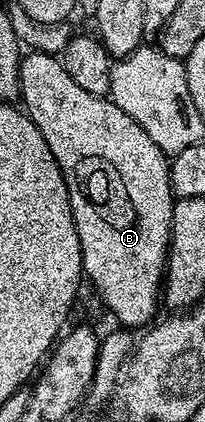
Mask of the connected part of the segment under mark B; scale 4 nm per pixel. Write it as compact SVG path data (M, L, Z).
M28 51L20 59L19 95L27 116L37 126L37 130L41 130L41 138L45 138L45 142L49 142L49 150L53 150L53 158L57 158L57 166L61 166L63 171L77 238L81 242L84 277L89 284L91 280L92 286L99 291L104 306L123 323L120 325L124 329L136 330L135 328L142 329L144 326L150 325L156 319L155 307L160 307L161 304L161 289L165 283L167 270L167 252L171 248L171 211L175 200L171 190L171 165L167 153L157 146L157 142L153 142L153 138L149 138L149 134L145 134L145 130L141 126L137 126L137 122L133 118L129 118L129 114L125 114L125 110L121 110L121 106L114 104L107 96L94 96L89 94L89 90L81 90L81 86L77 86L77 82L73 82L73 78L69 78L62 63L48 52Z

